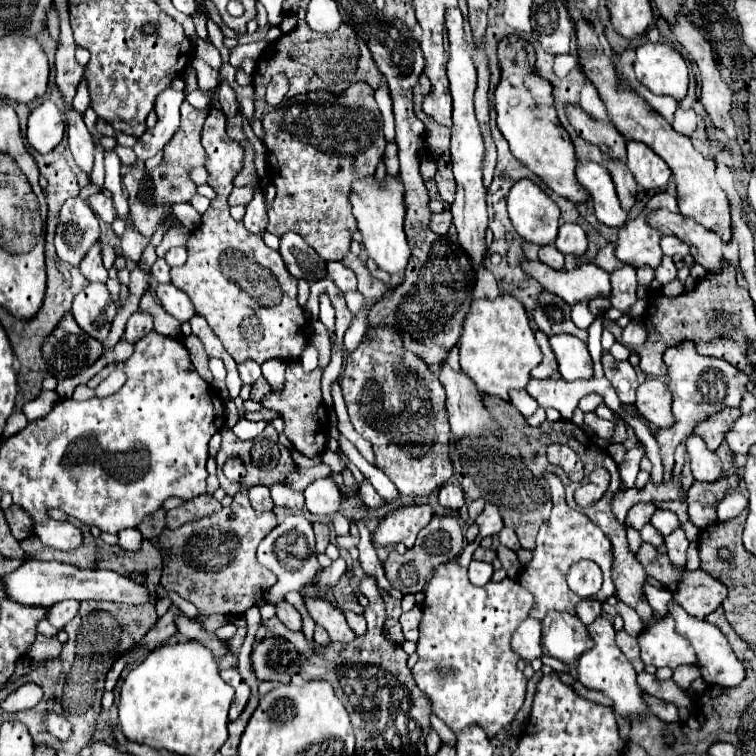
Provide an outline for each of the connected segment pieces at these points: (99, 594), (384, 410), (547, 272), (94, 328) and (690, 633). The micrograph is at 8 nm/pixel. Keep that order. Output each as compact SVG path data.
M24 562L18 570L4 576L6 592L12 600L28 606L52 608L54 604L76 598L76 600L108 600L108 602L124 602L124 604L146 604L150 600L148 590L142 584L132 582L130 578L112 572L112 570L84 570L66 562Z
M368 326L360 346L346 354L340 384L350 422L372 442L378 468L390 476L400 494L424 498L452 478L444 386L426 362L404 350L396 330Z
M522 260L522 270L538 280L542 288L552 294L558 294L568 304L576 304L580 300L592 300L600 294L610 298L610 274L594 264L584 264L572 270L552 270L540 260Z
M88 284L72 304L72 314L78 326L92 338L104 342L118 306L112 302L106 284Z
M670 602L670 606L668 606L668 610L670 610L670 614L672 614L674 620L676 620L676 632L678 632L678 634L684 634L684 636L690 640L690 644L694 646L694 650L696 650L696 654L698 654L698 664L696 664L696 666L700 668L702 678L704 678L708 684L716 684L716 686L726 686L726 688L728 688L728 686L738 686L738 684L744 680L746 670L744 670L742 662L736 658L732 646L728 646L728 640L724 638L724 634L720 632L720 628L716 628L716 626L710 624L710 622L692 618L690 614L686 614L684 608L680 608L680 606L672 604L672 602Z

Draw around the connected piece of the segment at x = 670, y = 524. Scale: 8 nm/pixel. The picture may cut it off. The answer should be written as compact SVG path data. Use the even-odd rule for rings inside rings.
M656 510L656 514L652 516L652 526L656 530L660 530L664 536L672 534L676 528L680 528L680 522L678 522L678 516L670 510Z

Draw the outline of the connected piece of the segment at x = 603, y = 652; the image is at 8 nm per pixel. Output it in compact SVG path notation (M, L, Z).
M606 616L596 618L592 624L588 624L588 634L594 640L594 648L586 650L580 660L578 660L578 680L592 688L592 690L600 690L604 692L608 698L614 700L614 710L624 716L626 720L634 720L638 716L648 714L650 710L646 708L644 700L642 700L642 692L640 686L636 684L636 672L632 668L632 664L624 658L624 654L620 652L620 648L614 642L614 628L610 624L610 620Z

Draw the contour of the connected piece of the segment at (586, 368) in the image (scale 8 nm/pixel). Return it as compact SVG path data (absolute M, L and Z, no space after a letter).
M572 334L550 336L550 346L558 360L558 370L564 380L580 380L592 376L592 358L586 344Z

